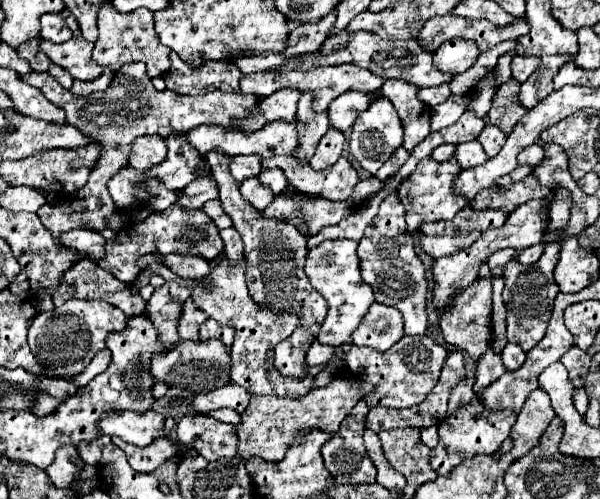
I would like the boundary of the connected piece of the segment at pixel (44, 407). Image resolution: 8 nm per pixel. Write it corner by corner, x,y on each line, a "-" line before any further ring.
36,392
34,396
36,396
36,404
30,408
30,412
32,412
32,414
36,414
38,418
42,418
42,416
48,416
48,414
56,412
56,410
58,410
58,406
62,404
62,400
52,398
52,396
44,394
44,392

